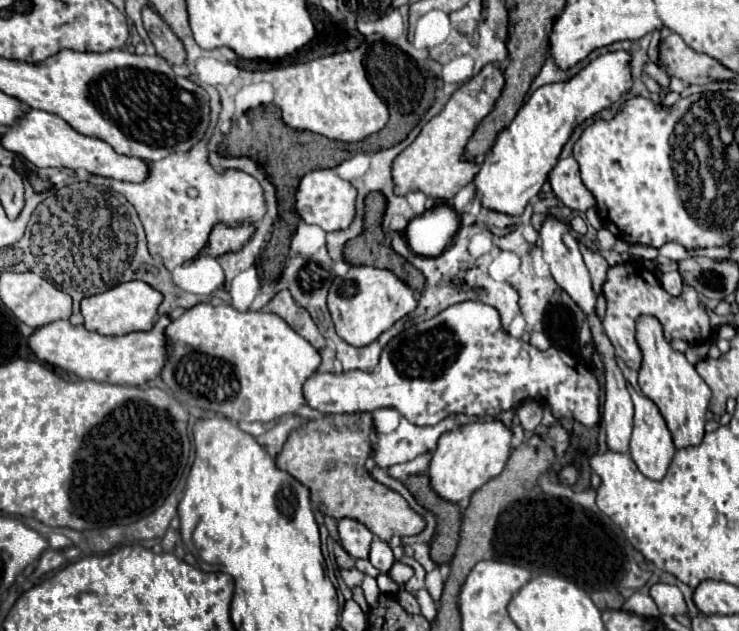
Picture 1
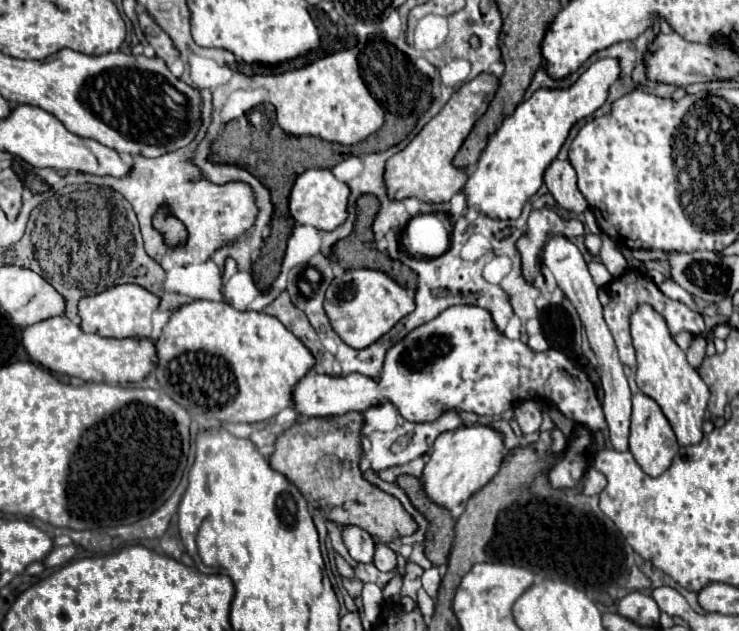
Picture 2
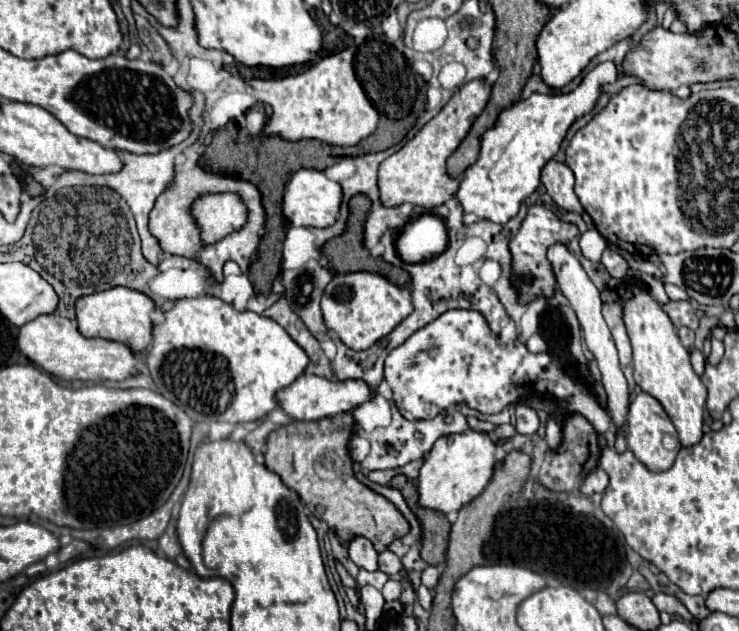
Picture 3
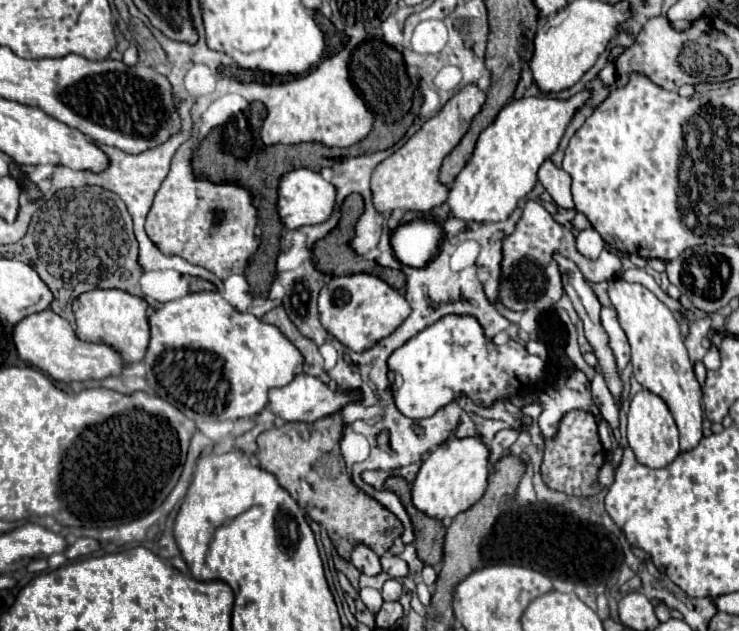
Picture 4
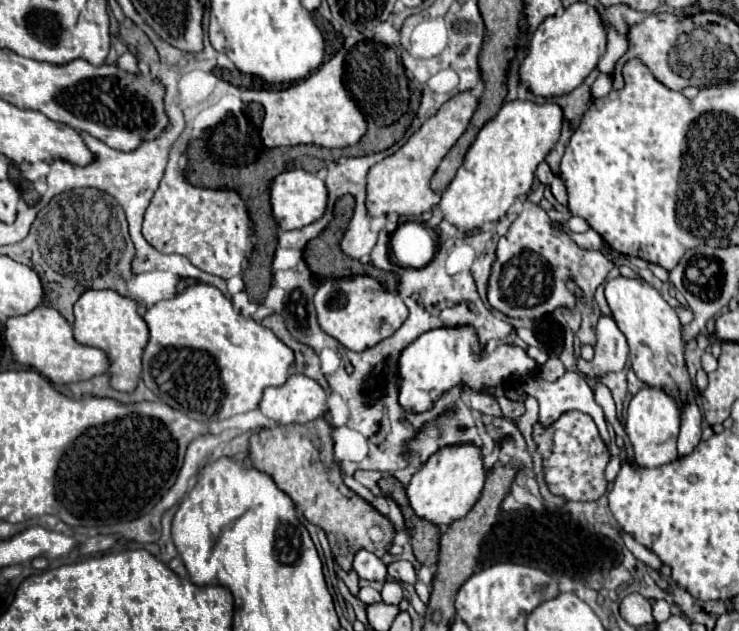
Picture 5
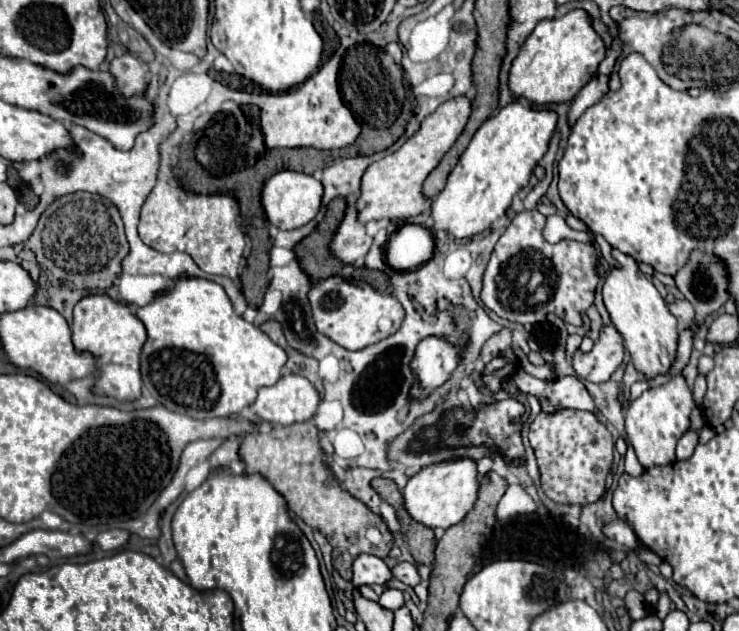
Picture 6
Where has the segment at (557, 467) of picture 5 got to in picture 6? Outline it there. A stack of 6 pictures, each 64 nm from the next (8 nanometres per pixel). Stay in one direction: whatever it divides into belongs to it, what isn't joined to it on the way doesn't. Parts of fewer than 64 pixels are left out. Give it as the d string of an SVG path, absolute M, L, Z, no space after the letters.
M564 408L556 414L540 412L530 424L528 438L542 474L542 488L548 498L580 506L602 498L606 492L606 474L612 466L614 442L606 426L598 422L592 412L572 408Z

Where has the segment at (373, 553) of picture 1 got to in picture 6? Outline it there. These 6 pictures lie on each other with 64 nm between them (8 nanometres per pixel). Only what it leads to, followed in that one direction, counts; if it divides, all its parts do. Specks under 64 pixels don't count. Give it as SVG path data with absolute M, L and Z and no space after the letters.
M398 562L394 568L392 568L392 576L398 578L400 582L408 584L408 586L416 586L420 582L420 576L416 572L416 566L410 564L410 562Z

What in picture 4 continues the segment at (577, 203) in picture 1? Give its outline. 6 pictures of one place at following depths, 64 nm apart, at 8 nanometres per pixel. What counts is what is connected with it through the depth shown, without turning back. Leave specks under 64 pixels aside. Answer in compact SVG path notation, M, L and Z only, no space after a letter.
M546 160L540 170L538 170L538 180L544 184L546 192L552 196L552 200L566 210L574 210L574 200L572 200L572 178L568 172L564 172L560 166L552 164L552 160Z

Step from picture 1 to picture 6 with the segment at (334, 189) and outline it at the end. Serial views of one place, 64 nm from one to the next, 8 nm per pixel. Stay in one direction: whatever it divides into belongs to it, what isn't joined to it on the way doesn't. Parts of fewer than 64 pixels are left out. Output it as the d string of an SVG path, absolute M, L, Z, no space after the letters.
M282 170L264 184L262 206L266 210L270 224L278 226L280 230L294 230L316 218L316 214L320 212L320 206L322 206L322 194L324 194L324 186L314 176L304 174L304 172Z

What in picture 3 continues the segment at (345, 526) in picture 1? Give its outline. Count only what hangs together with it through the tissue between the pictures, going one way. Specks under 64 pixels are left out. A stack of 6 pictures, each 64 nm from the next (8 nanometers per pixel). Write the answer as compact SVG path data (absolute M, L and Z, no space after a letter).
M356 536L354 540L350 540L348 552L350 552L350 558L356 566L366 568L366 570L376 570L378 568L378 552L374 550L374 546L368 538Z

